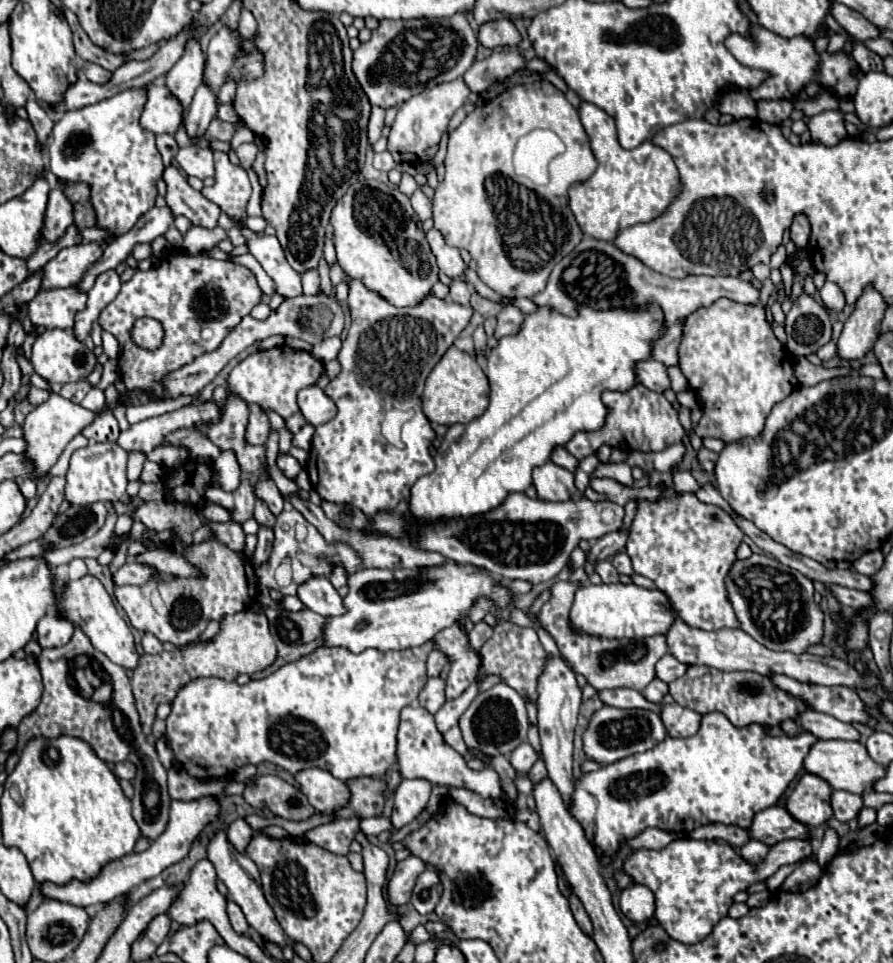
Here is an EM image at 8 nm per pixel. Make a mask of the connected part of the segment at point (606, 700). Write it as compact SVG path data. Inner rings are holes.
M610 689L610 691L598 691L598 697L604 705L612 707L624 707L624 709L650 709L656 711L660 705L654 705L642 697L640 691L636 689Z

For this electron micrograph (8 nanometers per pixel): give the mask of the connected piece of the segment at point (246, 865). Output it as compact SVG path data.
M218 831L212 841L206 847L206 857L208 861L212 861L218 879L228 887L228 899L232 899L244 913L246 921L268 941L284 947L286 945L286 935L282 933L282 927L278 925L274 911L270 909L270 905L266 905L266 899L262 895L262 885L260 885L260 873L258 867L254 865L254 861L250 861L244 853L240 853L228 839L226 839L226 831Z

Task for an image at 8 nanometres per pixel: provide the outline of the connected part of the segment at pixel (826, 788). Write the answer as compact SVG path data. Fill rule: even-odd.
M804 773L786 799L786 811L808 827L824 825L832 817L830 793L832 789L824 779L812 773Z

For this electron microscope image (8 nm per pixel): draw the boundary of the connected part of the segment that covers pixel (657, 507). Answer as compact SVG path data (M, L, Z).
M658 485L658 489L660 489L658 501L646 501L646 499L638 501L636 517L628 529L626 553L632 559L634 571L654 581L654 585L670 597L670 603L680 615L680 619L690 627L704 631L738 627L738 619L730 609L730 601L726 601L724 579L730 565L736 561L736 549L744 537L742 529L732 521L732 517L724 509L702 503L694 493L676 493L666 485Z

